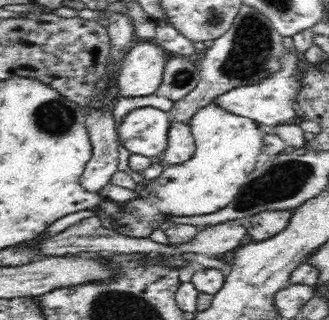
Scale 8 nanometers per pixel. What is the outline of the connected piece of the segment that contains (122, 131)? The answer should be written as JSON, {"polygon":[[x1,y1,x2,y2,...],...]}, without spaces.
{"polygon":[[152,107,136,108,122,118,117,140,130,154,158,160,166,150,171,123,168,112]]}

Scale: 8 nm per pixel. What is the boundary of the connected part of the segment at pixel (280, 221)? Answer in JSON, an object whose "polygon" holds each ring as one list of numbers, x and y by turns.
{"polygon":[[270,210,268,212,260,212,259,214,248,216,241,220,241,224,246,227,247,234,252,238,262,242,268,237,274,236,290,222,293,210]]}

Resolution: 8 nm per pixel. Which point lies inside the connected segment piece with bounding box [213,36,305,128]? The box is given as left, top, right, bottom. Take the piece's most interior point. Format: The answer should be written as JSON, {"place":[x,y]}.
{"place":[272,102]}

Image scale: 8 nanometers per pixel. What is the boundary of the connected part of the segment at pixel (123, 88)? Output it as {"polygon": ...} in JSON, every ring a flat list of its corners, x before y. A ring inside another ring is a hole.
{"polygon":[[135,39,131,49,123,56,116,76,120,97,154,94,161,85,169,55,152,40]]}

